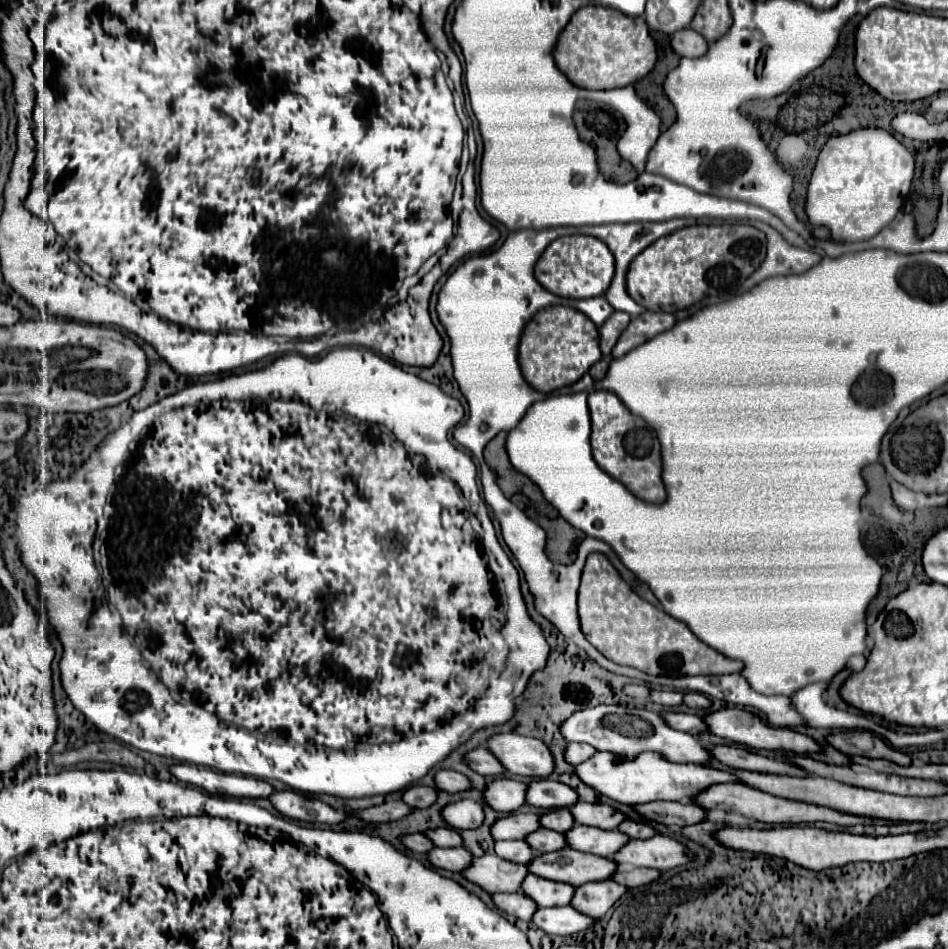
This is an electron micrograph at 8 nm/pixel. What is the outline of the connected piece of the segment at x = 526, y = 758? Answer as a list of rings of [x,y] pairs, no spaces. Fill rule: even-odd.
[[[497,733],[487,739],[487,749],[509,773],[543,779],[553,771],[551,751],[539,739],[517,733]]]

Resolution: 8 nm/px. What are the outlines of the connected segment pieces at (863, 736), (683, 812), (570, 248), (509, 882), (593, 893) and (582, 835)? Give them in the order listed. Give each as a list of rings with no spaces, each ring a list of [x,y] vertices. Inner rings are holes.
[[[837,731],[837,733],[827,735],[825,741],[849,757],[861,755],[861,757],[869,757],[869,759],[887,759],[887,761],[893,761],[893,763],[905,765],[905,767],[911,765],[911,759],[907,753],[893,749],[883,739],[879,739],[867,731]]]
[[[651,801],[651,803],[641,803],[633,805],[633,809],[645,817],[647,821],[663,823],[667,827],[679,825],[695,825],[705,819],[705,809],[693,805],[693,803],[675,803],[675,801]]]
[[[569,235],[555,239],[539,257],[535,265],[535,279],[551,293],[569,299],[597,297],[603,295],[609,287],[615,273],[615,259],[609,247],[597,239],[587,235]]]
[[[497,855],[475,857],[469,867],[461,871],[461,875],[485,889],[487,893],[513,893],[519,891],[521,881],[527,875],[527,867],[511,861],[503,861]]]
[[[605,879],[597,883],[585,883],[575,889],[575,895],[571,899],[571,907],[575,907],[579,913],[591,917],[591,919],[601,919],[607,909],[627,891],[627,887]]]
[[[573,825],[571,831],[565,831],[567,847],[583,851],[583,853],[593,853],[599,857],[609,857],[609,859],[627,841],[629,841],[629,837],[617,829],[605,831],[605,829],[595,829],[595,827]]]

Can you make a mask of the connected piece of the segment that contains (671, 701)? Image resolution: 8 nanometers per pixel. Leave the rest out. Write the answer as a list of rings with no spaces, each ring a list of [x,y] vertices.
[[[651,691],[649,699],[651,699],[653,703],[665,705],[665,707],[681,705],[681,693],[679,693],[679,691]]]

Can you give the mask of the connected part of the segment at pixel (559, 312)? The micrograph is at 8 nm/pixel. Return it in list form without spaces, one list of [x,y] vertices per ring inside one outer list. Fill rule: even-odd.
[[[553,305],[537,311],[521,333],[519,367],[525,381],[541,393],[551,393],[575,383],[599,359],[601,351],[597,327],[591,323],[589,317],[573,307]]]

